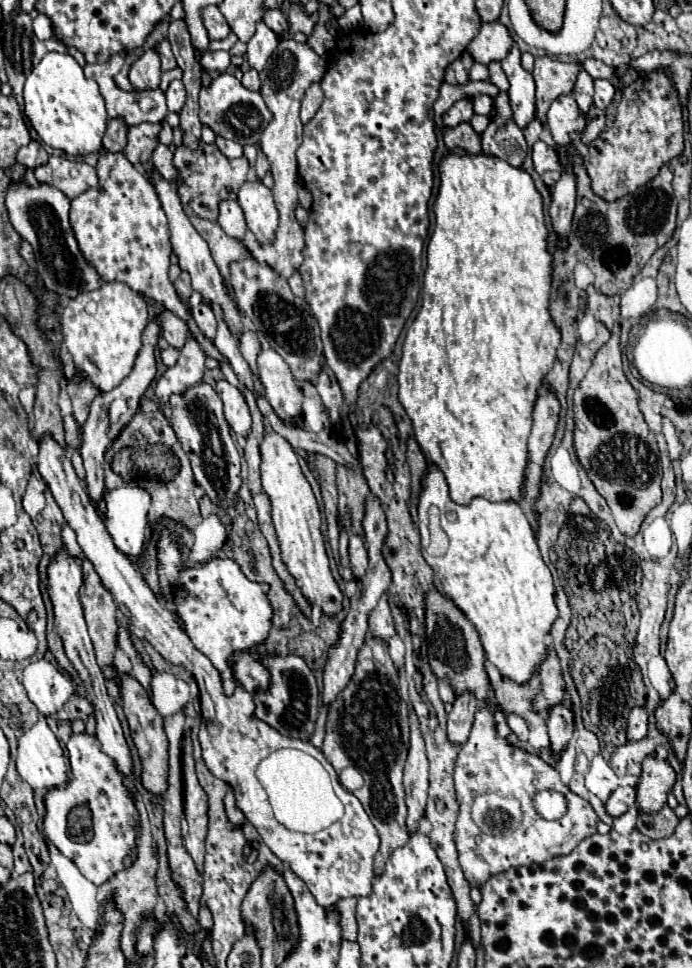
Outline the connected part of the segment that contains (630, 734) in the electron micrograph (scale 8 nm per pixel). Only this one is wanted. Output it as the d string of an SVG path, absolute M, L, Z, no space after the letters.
M634 707L628 715L628 729L626 729L628 741L638 741L646 737L646 731L648 731L648 713L644 707Z

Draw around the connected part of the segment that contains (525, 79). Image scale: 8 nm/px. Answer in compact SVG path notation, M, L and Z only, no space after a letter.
M514 45L508 53L508 57L502 61L502 69L510 81L510 107L514 123L524 129L534 119L534 79L528 71L520 65L520 51L518 45Z

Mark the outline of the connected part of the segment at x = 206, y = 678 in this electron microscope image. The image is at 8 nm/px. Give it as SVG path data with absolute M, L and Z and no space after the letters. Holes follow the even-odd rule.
M46 433L38 441L38 455L36 457L38 457L38 471L40 471L42 479L46 481L52 497L60 505L66 523L76 531L78 543L80 543L86 559L92 561L92 565L94 565L96 573L100 575L102 583L112 593L118 611L136 629L140 629L144 633L144 639L166 661L180 663L194 675L194 679L198 683L198 689L200 689L200 701L202 701L202 725L200 725L202 757L206 761L206 767L212 771L212 775L230 783L230 787L234 789L234 795L236 795L236 805L242 809L246 819L258 829L258 833L266 841L266 845L282 861L286 861L292 871L298 873L298 877L306 883L306 887L316 897L318 905L332 907L344 897L370 895L372 893L372 881L376 877L374 875L374 855L376 855L378 845L380 845L378 831L372 825L372 821L366 815L360 801L340 785L334 767L324 759L322 751L314 749L308 741L282 737L278 731L270 729L264 721L254 721L254 717L250 717L250 713L254 711L254 701L250 701L250 693L242 687L242 683L238 679L232 679L236 689L230 697L222 691L220 671L210 663L210 659L204 653L200 653L194 647L188 633L184 631L180 621L174 617L174 613L170 613L156 599L152 589L146 585L142 573L110 541L110 535L106 533L104 521L96 513L88 495L84 493L84 487L78 481L70 459L66 459L64 447L60 443L56 443L50 433ZM278 749L300 749L300 751L312 755L314 759L318 759L324 765L324 769L332 777L332 785L334 785L334 791L336 791L338 799L346 807L344 817L338 823L334 823L328 829L322 829L314 835L304 835L304 833L296 833L296 831L286 829L274 817L268 795L266 795L262 783L256 777L256 767L262 759L266 759L270 753L274 753Z

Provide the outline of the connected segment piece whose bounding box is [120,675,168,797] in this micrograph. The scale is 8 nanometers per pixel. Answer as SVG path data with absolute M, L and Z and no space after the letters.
M122 675L120 695L122 695L122 709L130 725L130 735L142 761L142 785L148 793L162 797L168 789L168 781L166 781L168 779L168 739L162 727L162 717L158 717L158 711L150 703L142 685L138 685L138 681L134 681L130 675Z

